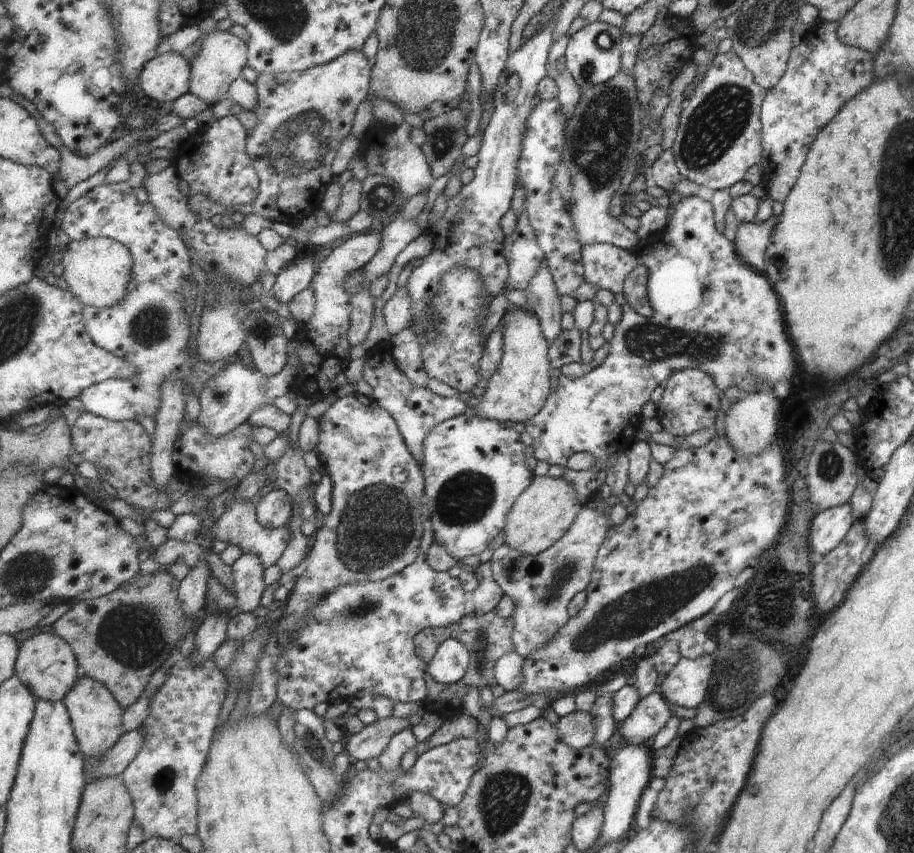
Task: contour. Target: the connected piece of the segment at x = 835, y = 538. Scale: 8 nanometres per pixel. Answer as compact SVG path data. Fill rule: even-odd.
M849 503L817 513L810 521L808 547L823 556L835 550L850 530L853 517Z

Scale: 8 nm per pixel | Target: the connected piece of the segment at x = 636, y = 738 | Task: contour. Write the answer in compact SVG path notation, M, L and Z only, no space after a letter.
M660 692L641 699L631 716L619 724L617 741L650 743L652 736L661 732L671 720L672 707Z

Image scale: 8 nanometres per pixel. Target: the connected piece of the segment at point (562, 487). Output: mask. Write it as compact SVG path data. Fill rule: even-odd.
M562 476L534 477L531 486L511 509L504 529L505 544L519 550L520 556L541 554L565 536L565 533L575 524L575 518L579 516L583 507L583 504L579 504L579 492L575 490L575 486L571 486L571 482L567 482Z

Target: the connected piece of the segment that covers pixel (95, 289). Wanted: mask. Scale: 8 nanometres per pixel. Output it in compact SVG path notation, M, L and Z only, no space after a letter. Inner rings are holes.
M91 237L87 240L71 241L62 258L63 279L68 283L83 304L95 308L111 308L123 302L130 289L134 258L131 251L118 240L109 237Z

